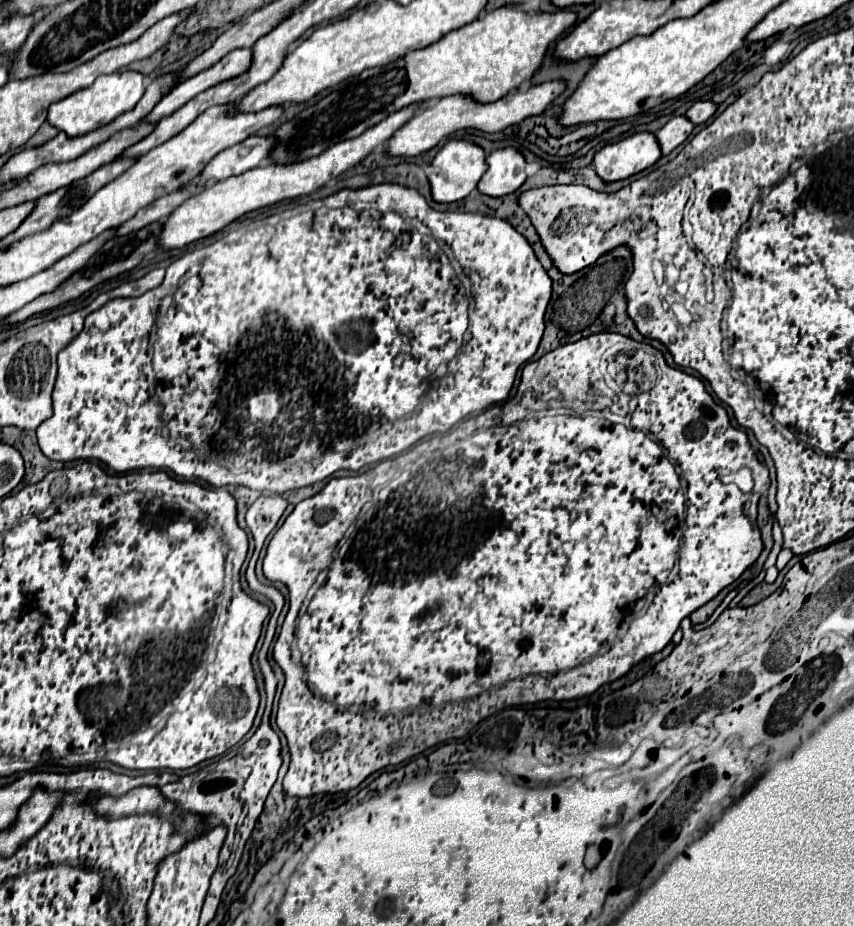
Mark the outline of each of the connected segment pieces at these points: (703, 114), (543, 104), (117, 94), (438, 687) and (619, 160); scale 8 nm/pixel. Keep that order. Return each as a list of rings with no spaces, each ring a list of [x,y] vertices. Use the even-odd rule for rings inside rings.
[[[700,100],[700,102],[696,102],[696,104],[686,112],[686,116],[688,116],[694,124],[702,124],[702,122],[706,122],[706,120],[716,112],[716,108],[718,108],[716,102],[712,102],[712,100]]]
[[[552,80],[552,82],[544,82],[544,84],[532,84],[524,92],[522,90],[510,92],[490,104],[476,102],[468,94],[454,94],[454,96],[440,98],[438,102],[434,102],[430,106],[422,106],[416,112],[416,116],[410,122],[406,122],[402,126],[402,130],[396,132],[396,136],[390,138],[388,152],[392,156],[416,156],[416,154],[422,154],[422,152],[434,148],[444,136],[450,136],[464,128],[478,128],[484,132],[502,132],[504,128],[508,128],[512,124],[518,124],[530,116],[542,114],[554,102],[554,98],[558,98],[564,90],[566,90],[564,80]]]
[[[124,70],[124,72],[104,74],[104,76],[98,76],[92,86],[78,90],[60,102],[54,102],[48,108],[48,122],[54,124],[58,130],[66,132],[68,136],[82,136],[86,132],[92,132],[92,130],[98,130],[98,128],[110,124],[120,114],[132,110],[138,104],[138,100],[142,98],[144,90],[146,90],[146,86],[144,86],[142,72]]]
[[[600,332],[600,333],[597,333],[597,334],[592,334],[592,335],[590,335],[590,336],[588,336],[588,337],[584,337],[584,338],[581,338],[581,339],[580,339],[580,340],[578,340],[578,342],[574,342],[574,343],[571,343],[571,344],[566,344],[566,346],[560,346],[560,348],[608,348],[608,350],[606,350],[606,352],[604,352],[604,354],[602,354],[602,356],[600,356],[600,364],[598,364],[598,368],[600,368],[600,374],[602,374],[602,376],[594,376],[594,378],[595,378],[595,380],[594,380],[594,382],[592,382],[592,384],[568,384],[568,386],[564,386],[564,388],[562,388],[562,386],[560,386],[560,384],[554,384],[554,382],[558,382],[558,376],[556,376],[556,380],[554,380],[554,376],[546,376],[546,378],[542,378],[542,380],[540,380],[540,378],[538,378],[538,374],[536,374],[536,372],[538,372],[538,370],[540,370],[540,364],[538,364],[538,360],[536,360],[536,361],[532,361],[532,364],[534,364],[534,366],[528,366],[528,364],[530,364],[530,362],[528,362],[528,363],[526,363],[526,364],[525,364],[525,366],[524,366],[524,367],[523,367],[523,370],[522,370],[522,376],[521,376],[521,382],[520,382],[520,385],[519,385],[519,387],[518,387],[518,391],[517,391],[517,393],[516,393],[516,395],[515,395],[515,396],[514,396],[514,397],[513,397],[513,398],[516,398],[516,402],[526,402],[526,404],[528,404],[528,406],[530,406],[530,410],[532,410],[532,412],[528,412],[528,416],[524,416],[524,414],[516,414],[516,412],[506,412],[506,414],[502,414],[502,412],[490,412],[490,410],[492,410],[492,408],[498,408],[498,406],[500,406],[500,404],[506,404],[506,402],[510,402],[510,400],[512,400],[512,399],[511,399],[511,398],[510,398],[510,399],[508,399],[508,400],[506,400],[506,401],[505,401],[505,402],[504,402],[504,403],[503,403],[503,402],[502,402],[502,403],[499,403],[499,404],[495,404],[495,405],[493,405],[493,406],[491,406],[491,407],[490,407],[490,408],[489,408],[489,409],[488,409],[488,410],[486,410],[486,411],[485,411],[485,412],[483,412],[483,413],[482,413],[482,414],[480,414],[480,415],[479,415],[479,416],[476,416],[476,417],[472,417],[472,418],[470,418],[470,419],[468,419],[468,420],[465,420],[465,421],[462,421],[462,422],[461,422],[461,423],[459,423],[459,424],[458,424],[458,426],[456,426],[456,428],[454,428],[454,429],[453,429],[453,430],[450,430],[450,432],[448,432],[448,433],[447,433],[447,434],[445,434],[445,435],[442,435],[442,436],[435,436],[435,437],[433,437],[433,438],[432,438],[432,439],[431,439],[431,438],[429,438],[429,439],[428,439],[428,440],[425,440],[425,441],[420,441],[420,442],[419,442],[419,443],[417,443],[417,444],[416,444],[416,445],[415,445],[415,446],[414,446],[414,447],[413,447],[413,448],[412,448],[412,450],[411,450],[411,449],[410,449],[410,450],[409,450],[409,451],[407,451],[407,452],[404,452],[404,453],[402,453],[402,454],[401,454],[401,455],[399,455],[399,456],[398,456],[398,457],[396,457],[396,458],[392,458],[392,459],[386,459],[386,460],[384,460],[384,461],[382,461],[382,462],[380,462],[380,463],[378,463],[378,464],[377,464],[377,465],[376,465],[376,466],[374,466],[374,467],[371,467],[371,468],[369,468],[369,469],[368,469],[368,470],[366,470],[366,471],[364,471],[364,472],[363,472],[363,473],[362,473],[362,474],[360,474],[360,475],[359,475],[359,473],[358,473],[358,474],[356,474],[356,475],[354,475],[354,476],[352,476],[352,477],[351,477],[351,476],[349,476],[349,477],[344,477],[344,478],[332,478],[332,480],[330,480],[330,482],[328,482],[328,486],[326,486],[326,488],[324,488],[324,490],[322,490],[322,492],[318,492],[318,494],[316,494],[316,496],[312,496],[312,498],[306,498],[306,500],[302,500],[302,502],[300,502],[300,504],[298,504],[298,506],[296,506],[296,508],[294,508],[294,510],[292,510],[292,514],[290,514],[290,516],[288,516],[288,518],[286,518],[286,520],[284,520],[284,524],[282,524],[282,526],[280,526],[280,528],[278,528],[278,532],[276,532],[276,534],[274,534],[274,536],[272,536],[272,540],[270,540],[270,544],[268,544],[268,550],[266,550],[266,556],[264,556],[264,576],[266,576],[266,578],[268,578],[268,580],[270,580],[270,582],[282,582],[282,584],[286,584],[286,586],[288,586],[288,590],[289,590],[289,595],[290,595],[290,596],[289,596],[289,600],[290,600],[290,601],[289,601],[289,611],[288,611],[288,613],[287,613],[287,615],[286,615],[286,617],[285,617],[285,620],[284,620],[284,623],[283,623],[283,626],[282,626],[282,629],[281,629],[281,632],[280,632],[280,635],[279,635],[279,637],[278,637],[278,639],[277,639],[277,641],[276,641],[276,642],[275,642],[275,645],[274,645],[274,654],[273,654],[273,656],[274,656],[274,660],[276,660],[276,662],[278,662],[278,664],[280,664],[280,666],[282,666],[282,672],[284,672],[284,676],[285,676],[285,684],[284,684],[284,690],[282,690],[282,694],[280,694],[280,706],[278,706],[278,716],[276,716],[276,724],[278,724],[278,728],[280,728],[280,730],[282,730],[282,732],[284,732],[284,736],[286,736],[286,740],[288,740],[288,750],[290,750],[290,766],[288,766],[288,772],[286,772],[286,776],[284,776],[284,792],[286,792],[286,794],[288,794],[288,796],[314,796],[314,794],[320,794],[320,792],[342,792],[342,790],[350,790],[350,788],[356,788],[356,786],[358,786],[358,784],[360,784],[360,782],[362,782],[362,780],[364,780],[364,778],[368,778],[368,776],[370,776],[370,774],[372,774],[372,772],[378,772],[378,770],[382,770],[382,768],[386,768],[386,766],[394,766],[394,764],[400,764],[400,762],[404,762],[404,760],[408,760],[408,758],[412,758],[412,756],[416,756],[416,754],[420,754],[420,752],[424,752],[424,750],[428,750],[428,748],[432,748],[432,746],[436,746],[436,744],[440,744],[440,742],[444,742],[444,740],[450,740],[450,738],[462,738],[462,736],[466,736],[466,734],[468,734],[468,732],[470,732],[470,730],[472,730],[472,728],[474,728],[474,726],[476,726],[476,724],[478,724],[478,722],[480,722],[480,720],[484,720],[484,718],[486,718],[486,716],[490,716],[490,714],[494,714],[494,712],[498,712],[498,710],[504,710],[504,708],[506,708],[506,706],[520,706],[520,704],[534,704],[534,702],[542,702],[542,700],[574,700],[574,698],[582,698],[582,696],[590,696],[590,694],[594,694],[594,692],[596,692],[596,690],[598,690],[598,688],[600,688],[600,686],[602,686],[602,684],[606,684],[606,682],[614,682],[614,680],[618,680],[618,678],[620,678],[620,676],[624,676],[624,674],[626,674],[626,672],[628,672],[628,670],[630,670],[630,668],[632,668],[632,666],[636,666],[636,664],[638,664],[638,662],[642,662],[642,660],[644,660],[644,658],[646,658],[646,656],[650,656],[650,654],[656,654],[656,652],[660,652],[660,650],[662,650],[662,648],[664,648],[664,646],[666,646],[666,644],[668,644],[668,642],[670,642],[670,640],[672,640],[672,636],[674,636],[674,632],[676,632],[676,630],[678,630],[678,626],[680,626],[680,622],[682,622],[682,620],[684,620],[684,618],[686,618],[686,616],[690,616],[690,614],[692,614],[692,612],[694,612],[694,610],[696,610],[696,608],[700,608],[700,606],[704,606],[704,604],[706,604],[706,602],[708,602],[708,600],[712,600],[712,598],[714,598],[714,596],[716,596],[716,594],[718,594],[718,592],[720,592],[720,590],[722,590],[722,588],[726,588],[726,586],[728,586],[728,584],[732,584],[732,582],[734,582],[734,580],[736,580],[736,578],[740,578],[740,574],[742,574],[742,572],[744,572],[744,570],[746,570],[746,568],[748,568],[748,566],[750,566],[750,564],[754,564],[754,562],[756,562],[756,558],[758,558],[758,557],[759,557],[759,556],[760,556],[760,554],[761,554],[761,552],[762,552],[762,550],[763,550],[763,542],[762,542],[762,539],[761,539],[761,533],[760,533],[760,530],[759,530],[759,528],[758,528],[758,526],[757,526],[757,516],[758,516],[758,503],[759,503],[759,499],[760,499],[760,497],[761,497],[761,496],[762,496],[762,495],[763,495],[763,494],[765,494],[765,493],[766,493],[766,492],[767,492],[767,490],[768,490],[768,487],[769,487],[769,483],[770,483],[770,477],[769,477],[769,471],[768,471],[768,468],[764,468],[764,466],[762,466],[762,464],[760,464],[760,462],[758,462],[758,458],[756,458],[756,454],[754,454],[754,450],[752,450],[752,446],[750,446],[750,442],[748,442],[748,436],[746,436],[746,432],[744,432],[744,430],[738,430],[738,428],[734,428],[734,426],[732,426],[732,424],[730,424],[730,418],[728,418],[728,412],[726,412],[726,410],[724,410],[724,408],[722,408],[722,406],[720,406],[720,404],[716,404],[716,402],[714,402],[714,398],[712,398],[712,396],[710,396],[710,394],[708,394],[708,392],[706,392],[706,386],[704,386],[704,382],[702,382],[702,380],[700,380],[700,378],[696,378],[696,376],[692,376],[692,374],[686,374],[686,372],[682,372],[682,370],[678,370],[678,368],[670,368],[670,366],[668,366],[668,364],[666,364],[666,360],[665,360],[665,358],[664,358],[664,356],[663,356],[663,354],[662,354],[662,353],[661,353],[661,352],[660,352],[660,351],[659,351],[659,350],[657,350],[657,349],[655,349],[655,348],[654,348],[654,347],[652,347],[652,346],[651,346],[651,345],[650,345],[650,344],[648,344],[648,343],[646,343],[646,342],[636,342],[636,341],[634,341],[634,340],[632,340],[632,339],[629,339],[629,338],[626,338],[626,337],[625,337],[625,336],[622,336],[622,335],[621,335],[621,334],[618,334],[618,333],[614,333],[614,332]],[[642,362],[656,362],[656,372],[658,372],[658,378],[656,378],[656,386],[654,386],[654,388],[652,388],[652,390],[650,390],[650,392],[644,392],[644,394],[638,394],[638,406],[636,406],[636,410],[634,410],[634,414],[632,414],[632,426],[634,426],[634,428],[638,428],[638,430],[637,430],[637,429],[634,429],[634,428],[626,428],[626,426],[624,426],[624,424],[610,424],[610,422],[608,422],[608,420],[602,420],[602,418],[594,418],[594,416],[584,416],[584,418],[578,418],[578,416],[571,416],[571,415],[567,415],[567,414],[565,414],[565,409],[564,409],[564,408],[567,408],[567,409],[571,409],[571,410],[573,410],[573,411],[574,411],[574,412],[575,412],[575,413],[576,413],[576,414],[577,414],[577,415],[582,415],[582,414],[583,414],[583,413],[584,413],[584,412],[585,412],[585,411],[587,411],[587,410],[598,410],[598,411],[601,411],[601,410],[604,410],[604,409],[606,409],[606,408],[609,408],[609,409],[610,409],[610,411],[611,411],[611,412],[612,412],[612,413],[614,413],[614,414],[618,414],[618,415],[620,415],[620,416],[626,416],[626,415],[628,415],[628,413],[629,413],[629,402],[630,402],[630,400],[631,400],[631,398],[632,398],[632,396],[630,396],[630,395],[627,395],[627,394],[625,394],[625,393],[622,393],[622,392],[621,392],[621,393],[616,393],[616,390],[617,390],[617,389],[618,389],[618,390],[620,390],[620,389],[621,389],[621,388],[618,388],[618,385],[617,385],[617,384],[615,384],[615,383],[616,383],[616,382],[615,382],[615,380],[614,380],[614,375],[618,375],[618,372],[621,372],[621,368],[623,368],[623,367],[639,367],[639,365],[641,365],[641,364],[642,364]],[[426,480],[438,480],[438,488],[434,488],[434,500],[426,500]],[[608,488],[622,488],[622,492],[610,492],[610,500],[608,500]],[[684,522],[686,522],[686,524],[688,524],[688,530],[686,530],[686,532],[684,532],[684,530],[682,530],[682,524],[684,524]],[[350,524],[352,524],[352,534],[350,534],[350,536],[348,536],[348,538],[346,538],[346,542],[348,542],[348,546],[340,546],[340,548],[338,548],[338,556],[336,556],[336,558],[332,558],[332,554],[333,554],[333,553],[334,553],[334,548],[336,548],[336,544],[338,544],[338,542],[340,542],[340,538],[342,538],[342,536],[344,536],[344,532],[346,532],[346,530],[348,530],[348,526],[350,526]],[[676,560],[678,560],[678,565],[679,565],[679,572],[678,572],[678,578],[676,578],[676,580],[672,580],[672,582],[670,582],[670,584],[666,584],[666,582],[668,582],[668,576],[670,576],[670,572],[672,572],[672,568],[674,568],[674,566],[676,566]],[[327,568],[328,568],[328,578],[326,578],[326,582],[324,582],[324,584],[322,584],[322,586],[320,586],[320,588],[318,588],[318,592],[316,592],[316,596],[312,596],[312,598],[310,598],[310,604],[308,604],[308,608],[306,608],[306,612],[304,612],[304,616],[300,616],[300,617],[299,617],[299,613],[300,613],[300,609],[301,609],[301,608],[302,608],[302,604],[303,604],[303,602],[304,602],[304,598],[306,598],[306,592],[308,592],[308,588],[310,588],[310,586],[312,586],[312,584],[314,584],[314,580],[316,580],[316,576],[318,576],[318,572],[320,572],[320,570],[324,570],[324,569],[327,569]],[[648,592],[654,592],[654,594],[656,594],[656,592],[658,592],[658,594],[656,594],[656,598],[654,598],[654,602],[652,602],[652,604],[650,604],[650,608],[648,608],[648,610],[646,610],[646,614],[644,614],[644,616],[638,616],[638,618],[634,618],[634,620],[632,620],[632,624],[630,624],[630,628],[628,628],[628,632],[626,632],[626,634],[624,634],[624,636],[622,636],[622,638],[620,638],[620,640],[618,640],[618,630],[620,630],[620,624],[622,624],[622,620],[624,620],[624,618],[626,618],[626,616],[628,616],[628,614],[630,614],[630,608],[634,608],[634,606],[636,606],[636,604],[638,604],[638,600],[642,600],[642,598],[644,598],[644,596],[646,596],[646,594],[648,594]]]
[[[636,132],[614,144],[606,144],[594,156],[596,174],[606,182],[624,180],[658,162],[660,144],[652,132]]]

